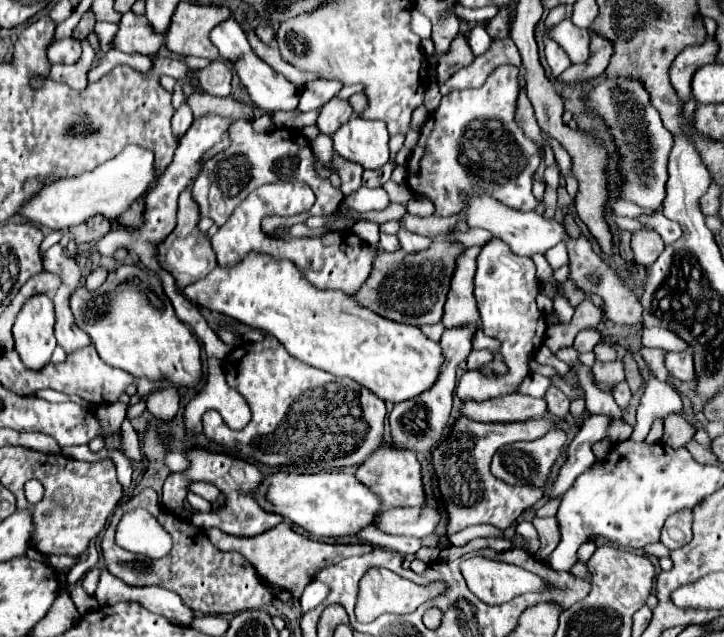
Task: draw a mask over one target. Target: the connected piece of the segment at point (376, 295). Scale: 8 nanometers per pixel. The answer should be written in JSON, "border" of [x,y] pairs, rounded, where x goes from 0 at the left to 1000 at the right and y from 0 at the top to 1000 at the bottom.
{"border":[[[602,377],[597,389],[577,396],[577,399],[561,399],[558,392],[547,396],[519,396],[514,411],[514,427],[508,440],[500,446],[494,458],[486,462],[486,468],[519,490],[528,499],[547,502],[552,509],[566,512],[586,512],[586,509],[602,509],[610,502],[613,493],[613,474],[619,462],[619,446],[624,436],[624,421],[630,399],[635,399],[641,386],[622,380],[622,377]]]}

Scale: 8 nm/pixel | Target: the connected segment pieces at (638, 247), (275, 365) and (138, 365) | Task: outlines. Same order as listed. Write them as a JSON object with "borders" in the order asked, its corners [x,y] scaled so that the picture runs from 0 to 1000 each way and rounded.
{"borders":[[[[887,361],[873,370],[873,392],[876,392],[876,405],[884,408],[884,414],[898,418],[917,396],[917,380],[912,367],[901,361]]],[[[365,524],[362,537],[323,546],[307,575],[315,603],[340,625],[348,659],[334,675],[318,675],[298,644],[282,647],[282,681],[304,700],[348,716],[351,725],[367,732],[431,728],[431,738],[453,738],[503,725],[528,694],[530,628],[483,593],[467,593],[414,568],[376,524]]],[[[166,414],[149,430],[146,443],[135,455],[119,455],[116,449],[105,452],[105,458],[97,465],[97,484],[105,512],[127,531],[127,540],[149,575],[169,578],[188,593],[221,597],[229,590],[229,597],[243,606],[268,606],[276,597],[276,540],[265,518],[246,502],[232,465],[224,455],[224,443],[215,440],[210,427],[202,427],[185,414]]]]}

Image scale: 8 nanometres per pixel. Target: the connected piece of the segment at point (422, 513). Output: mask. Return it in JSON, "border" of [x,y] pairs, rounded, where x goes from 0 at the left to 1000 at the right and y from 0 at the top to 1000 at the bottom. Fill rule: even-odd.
{"border":[[[539,797],[530,804],[530,816],[519,823],[533,838],[588,845],[610,823],[610,807],[602,797]]]}

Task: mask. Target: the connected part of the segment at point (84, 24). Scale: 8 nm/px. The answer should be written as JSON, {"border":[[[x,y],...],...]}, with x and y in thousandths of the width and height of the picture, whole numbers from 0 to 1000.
{"border":[[[122,16],[116,25],[113,25],[113,31],[110,31],[110,38],[102,44],[102,60],[108,60],[108,63],[113,63],[113,60],[119,60],[127,47],[130,47],[130,38],[133,38],[133,31],[130,31],[130,22],[127,22],[127,16]]]}

